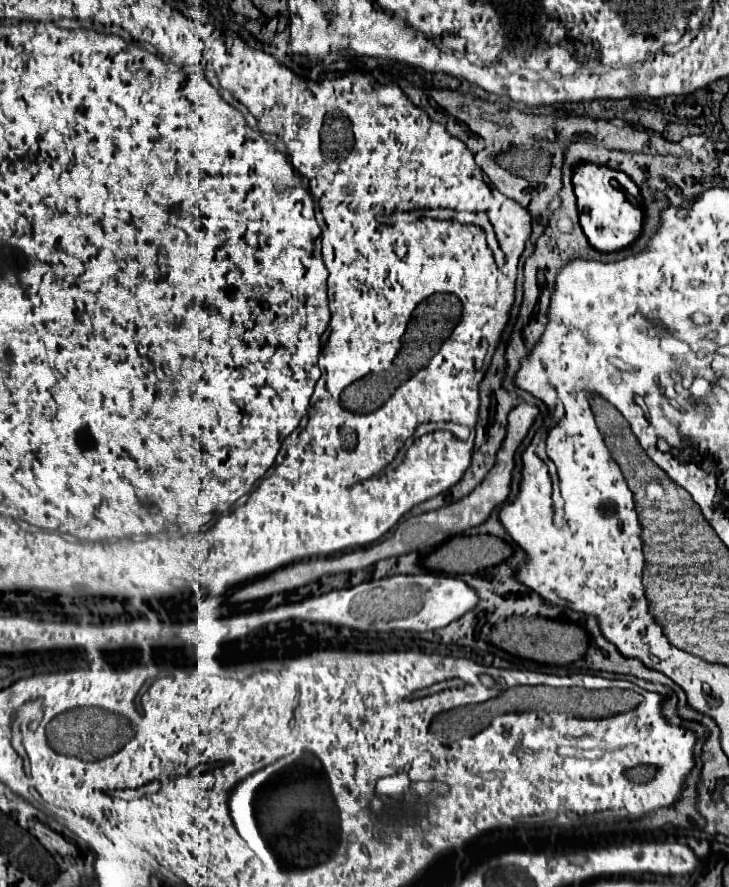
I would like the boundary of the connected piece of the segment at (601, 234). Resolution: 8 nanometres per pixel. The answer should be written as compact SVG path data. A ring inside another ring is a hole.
M583 163L573 173L573 187L577 195L581 227L595 251L623 251L631 247L635 239L641 237L645 221L643 197L639 187L631 183L631 179L625 173L613 171L609 167L595 167L593 163Z

